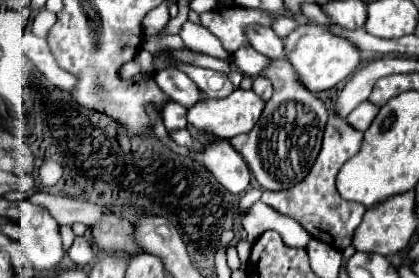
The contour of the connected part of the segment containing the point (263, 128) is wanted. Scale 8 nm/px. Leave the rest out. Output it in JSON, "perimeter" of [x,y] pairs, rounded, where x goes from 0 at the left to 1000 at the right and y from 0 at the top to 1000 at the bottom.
{"perimeter":[[[642,216],[642,237],[618,273],[647,288],[652,345],[632,374],[609,460],[589,482],[551,496],[551,518],[585,568],[628,683],[680,683],[718,655],[742,612],[766,540],[780,388],[757,345],[714,302],[704,252],[695,252],[685,216]]]}

